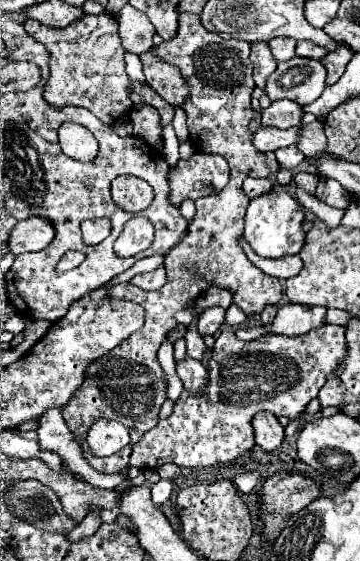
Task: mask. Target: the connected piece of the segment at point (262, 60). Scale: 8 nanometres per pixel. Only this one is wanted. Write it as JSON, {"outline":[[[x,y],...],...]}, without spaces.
{"outline":[[[254,43],[250,61],[254,65],[254,81],[258,89],[266,89],[266,79],[274,73],[276,69],[276,59],[272,57],[268,43]]]}

